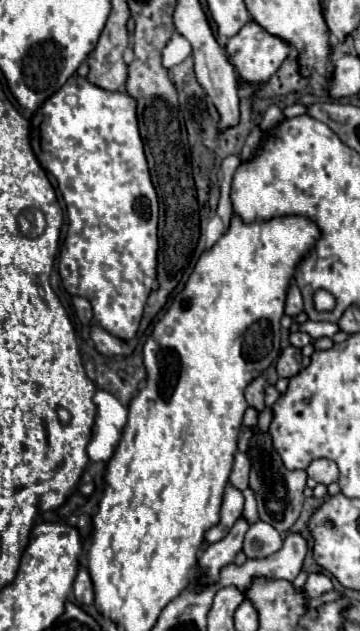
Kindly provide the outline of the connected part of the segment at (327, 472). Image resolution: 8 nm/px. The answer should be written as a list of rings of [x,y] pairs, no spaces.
[[[317,458],[307,466],[307,474],[315,480],[315,482],[323,482],[323,484],[331,484],[339,478],[339,468],[333,460],[327,458]]]

